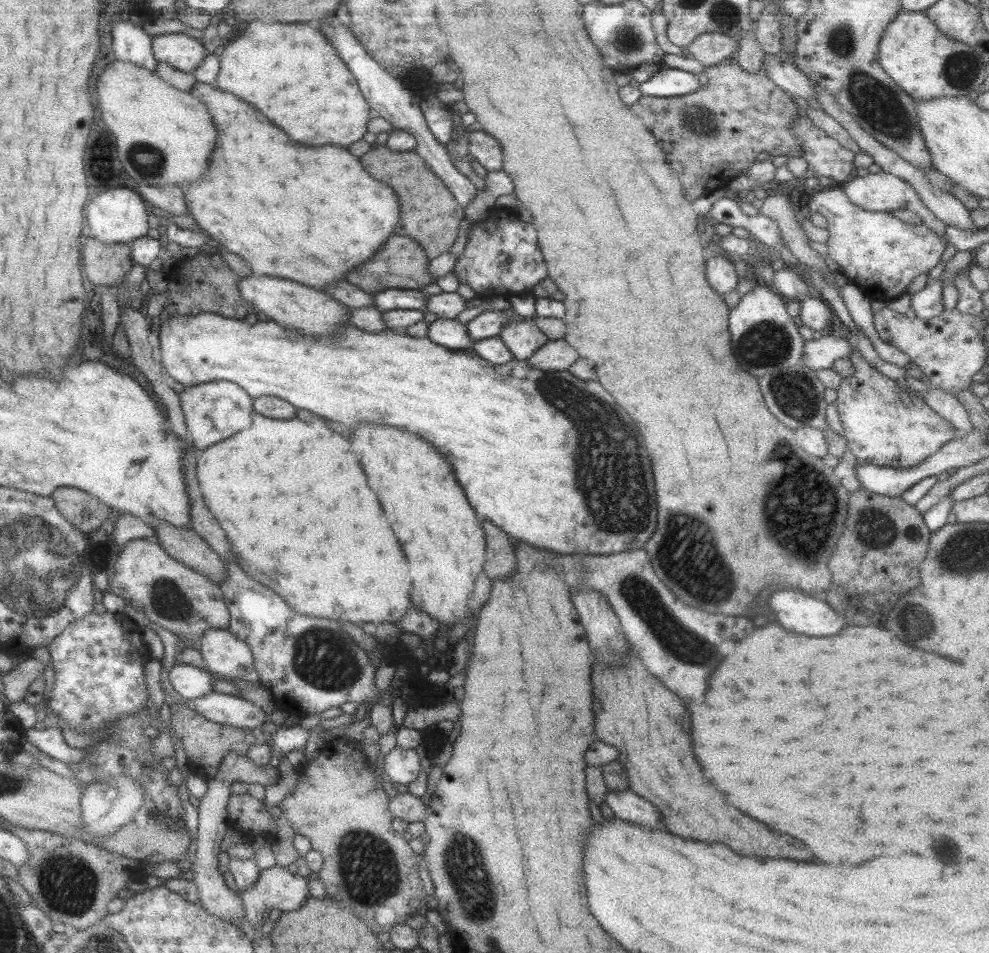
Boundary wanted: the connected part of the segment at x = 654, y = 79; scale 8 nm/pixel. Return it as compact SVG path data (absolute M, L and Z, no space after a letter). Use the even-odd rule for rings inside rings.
M661 67L648 80L640 82L637 88L642 95L667 98L689 94L699 85L694 74L677 68Z

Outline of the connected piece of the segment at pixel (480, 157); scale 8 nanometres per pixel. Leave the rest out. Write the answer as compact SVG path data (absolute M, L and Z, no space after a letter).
M481 130L469 131L466 137L468 138L468 154L471 154L487 172L495 172L503 168L502 148L496 138Z

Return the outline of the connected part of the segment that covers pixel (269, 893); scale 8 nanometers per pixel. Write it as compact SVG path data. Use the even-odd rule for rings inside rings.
M273 865L259 870L256 881L238 892L244 918L254 928L261 930L263 912L275 908L290 911L299 908L308 894L307 878L292 874L286 868Z

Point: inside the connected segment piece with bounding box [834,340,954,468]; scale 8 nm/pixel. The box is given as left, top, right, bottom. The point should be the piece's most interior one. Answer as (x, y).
(882, 424)

